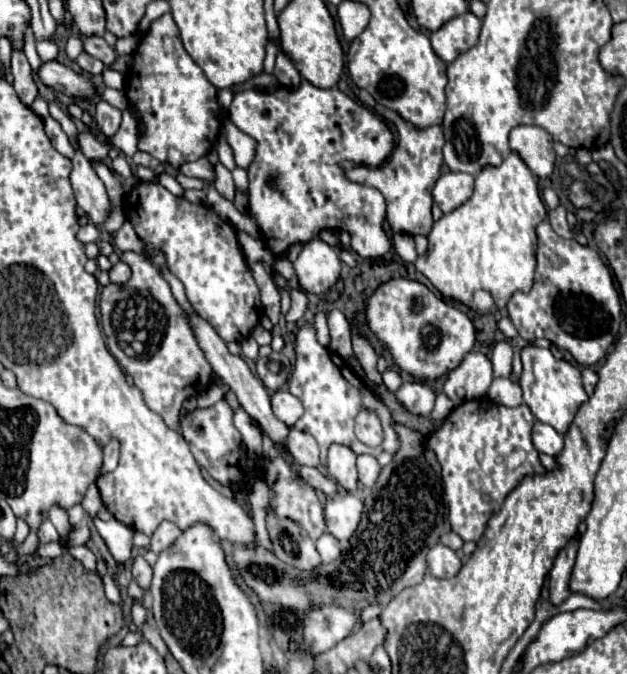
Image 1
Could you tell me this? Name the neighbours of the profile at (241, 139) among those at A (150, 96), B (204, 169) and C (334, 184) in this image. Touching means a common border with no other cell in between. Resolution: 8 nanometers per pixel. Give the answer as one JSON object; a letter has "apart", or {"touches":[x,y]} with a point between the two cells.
{"A":{"touches":[222,125]},"B":"apart","C":{"touches":[247,135]}}

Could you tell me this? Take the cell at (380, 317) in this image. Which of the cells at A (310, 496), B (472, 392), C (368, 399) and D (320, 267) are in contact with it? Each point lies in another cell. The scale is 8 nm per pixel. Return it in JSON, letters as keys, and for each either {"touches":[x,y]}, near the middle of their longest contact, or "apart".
{"A":"apart","B":{"touches":[457,365]},"C":"apart","D":"apart"}

